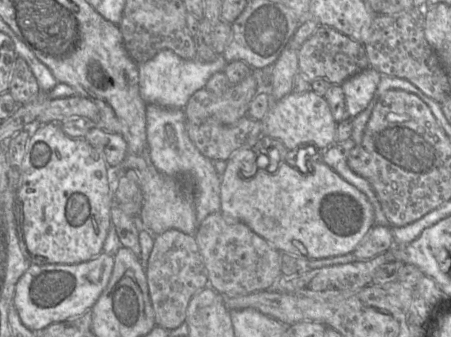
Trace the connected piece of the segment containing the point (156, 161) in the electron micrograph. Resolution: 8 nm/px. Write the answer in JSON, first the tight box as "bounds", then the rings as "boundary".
{"bounds":[146,105,221,226],"boundary":[[[146,105],[146,141],[149,157],[155,168],[168,176],[189,174],[195,182],[195,215],[197,226],[211,213],[220,212],[221,177],[212,160],[205,157],[190,140],[183,108]]]}

